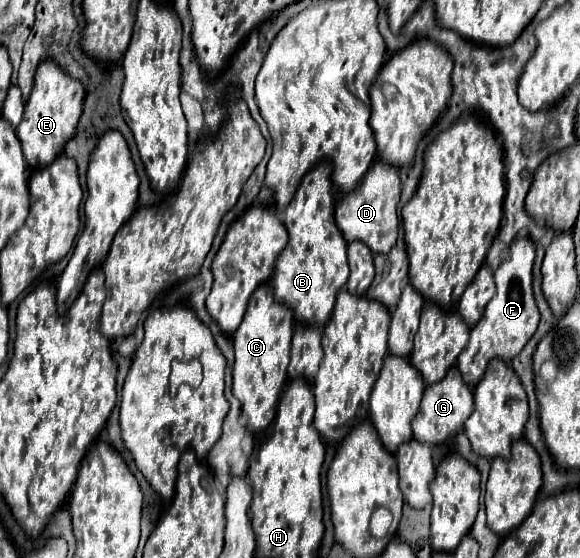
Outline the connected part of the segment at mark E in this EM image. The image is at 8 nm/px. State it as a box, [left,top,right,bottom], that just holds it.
[17,61,85,169]

